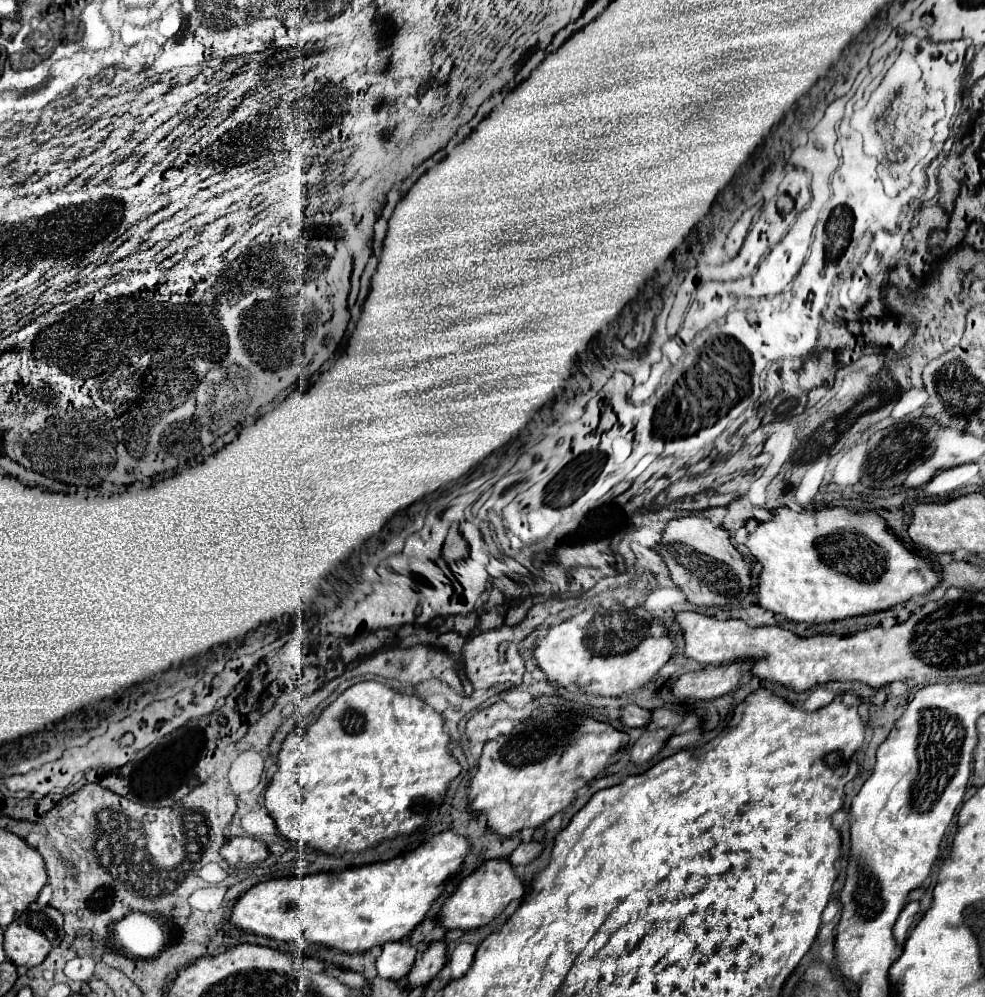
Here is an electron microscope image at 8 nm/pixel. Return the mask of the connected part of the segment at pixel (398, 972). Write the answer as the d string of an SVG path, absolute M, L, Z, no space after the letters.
M399 941L385 943L381 955L377 957L377 973L383 979L399 981L413 967L415 955L417 955L417 949L413 945L403 945Z

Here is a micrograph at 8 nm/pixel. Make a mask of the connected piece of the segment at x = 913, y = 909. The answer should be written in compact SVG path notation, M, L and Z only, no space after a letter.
M911 901L911 903L907 903L907 907L901 911L899 919L895 921L895 925L893 925L893 937L895 937L895 941L899 945L903 945L903 941L907 939L907 931L911 927L913 917L915 917L917 911L919 911L919 903L917 901Z

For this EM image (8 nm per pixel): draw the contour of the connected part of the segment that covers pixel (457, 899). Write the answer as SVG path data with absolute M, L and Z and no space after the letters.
M493 859L485 861L479 869L475 869L471 875L467 875L457 891L449 895L437 915L437 925L441 925L445 931L471 931L477 927L487 925L491 919L495 919L511 901L519 899L523 895L523 883L515 877L513 867L505 859Z

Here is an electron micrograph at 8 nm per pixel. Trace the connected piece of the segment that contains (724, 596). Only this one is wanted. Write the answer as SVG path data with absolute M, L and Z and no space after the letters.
M689 515L671 519L665 525L659 555L669 567L673 583L685 593L687 601L703 607L737 605L751 589L749 567L741 553L731 545L729 533L723 527L713 525L705 517Z

